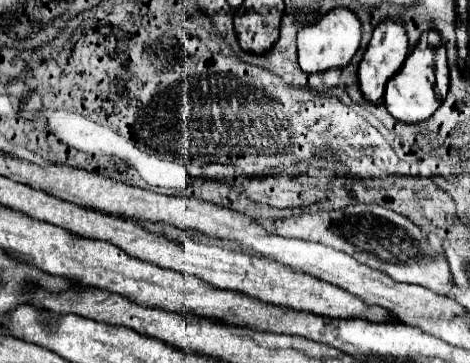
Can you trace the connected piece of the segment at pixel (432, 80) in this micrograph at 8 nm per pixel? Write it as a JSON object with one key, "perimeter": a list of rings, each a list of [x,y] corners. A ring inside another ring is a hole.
{"perimeter":[[[440,37],[438,43],[430,43],[428,39],[420,39],[412,53],[406,57],[400,71],[396,71],[390,81],[386,83],[384,91],[384,105],[390,111],[390,115],[404,123],[420,123],[428,119],[444,101],[450,85],[450,69],[446,59],[446,43]]]}

